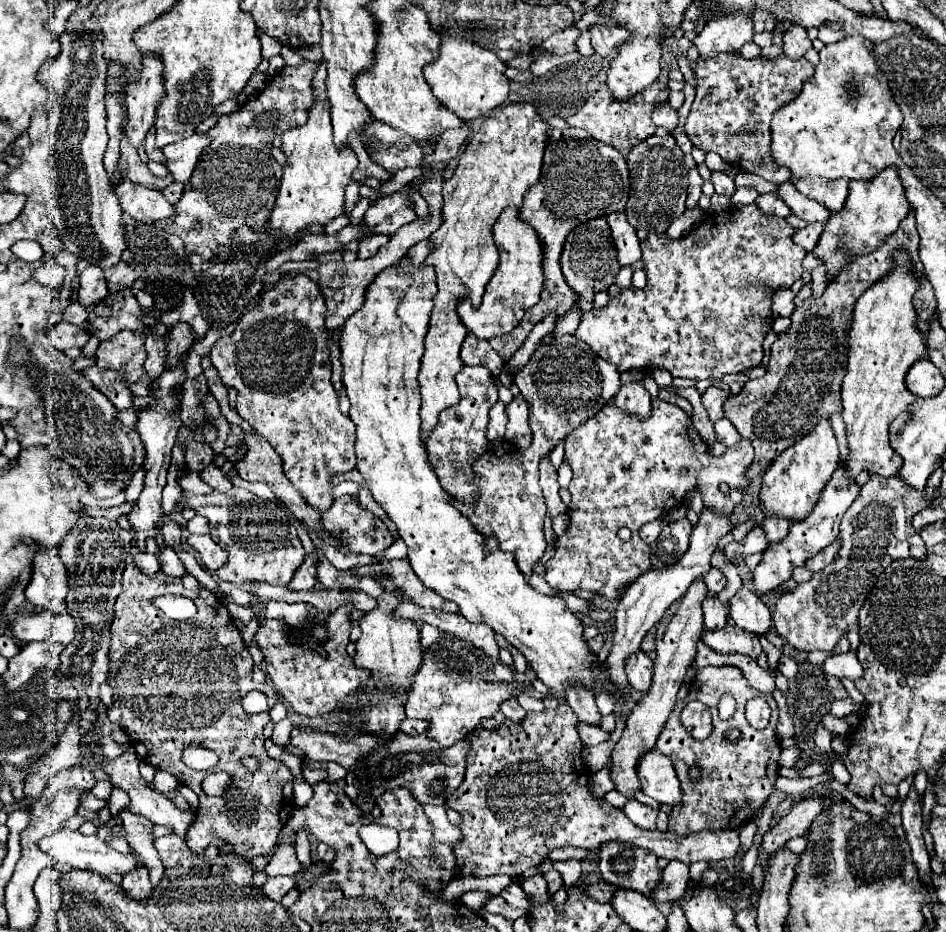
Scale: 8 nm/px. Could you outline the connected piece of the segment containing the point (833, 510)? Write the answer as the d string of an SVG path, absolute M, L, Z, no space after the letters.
M838 466L832 480L826 484L826 488L820 494L820 500L816 502L814 510L806 518L792 518L788 536L780 542L770 542L770 546L764 550L760 564L752 572L754 576L754 590L760 594L768 594L776 590L780 584L792 578L792 570L798 566L804 566L808 558L818 554L822 548L826 548L830 542L838 538L838 526L844 516L844 512L850 508L850 504L856 500L856 494L860 492L860 486L848 486L844 482L844 466Z

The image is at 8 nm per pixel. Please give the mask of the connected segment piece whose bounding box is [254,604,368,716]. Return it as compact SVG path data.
M352 606L338 608L332 618L328 618L328 634L330 640L322 644L322 648L328 652L328 658L322 658L314 650L306 650L298 644L292 644L296 638L300 638L296 632L290 632L282 620L262 620L260 628L256 632L256 644L266 660L266 672L274 684L274 690L282 694L282 700L292 706L298 714L304 716L324 716L338 708L338 704L344 700L344 696L358 690L368 676L368 670L360 670L352 664L352 658L346 654L348 636L350 636L350 614Z

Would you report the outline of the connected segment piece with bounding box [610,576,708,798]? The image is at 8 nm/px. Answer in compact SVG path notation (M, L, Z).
M696 578L690 588L686 590L684 598L676 600L662 616L656 628L656 660L654 660L654 678L652 678L652 690L638 702L636 710L632 710L630 718L626 720L626 728L622 732L620 742L612 750L612 780L616 784L616 790L622 792L626 798L634 798L634 792L640 788L640 780L636 774L636 762L644 750L652 750L660 730L664 728L664 722L668 714L672 712L672 706L676 704L676 694L680 690L680 684L684 682L686 670L692 666L696 658L696 644L702 636L702 600L708 596L708 588L700 578Z

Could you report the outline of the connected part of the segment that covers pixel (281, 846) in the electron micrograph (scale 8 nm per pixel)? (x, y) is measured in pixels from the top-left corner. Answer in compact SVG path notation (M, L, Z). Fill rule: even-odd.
M284 826L280 836L282 838L278 840L274 862L268 862L268 866L264 870L270 878L272 876L294 876L302 868L298 858L296 858L296 850L294 850L294 836L296 836L296 832L292 828Z

